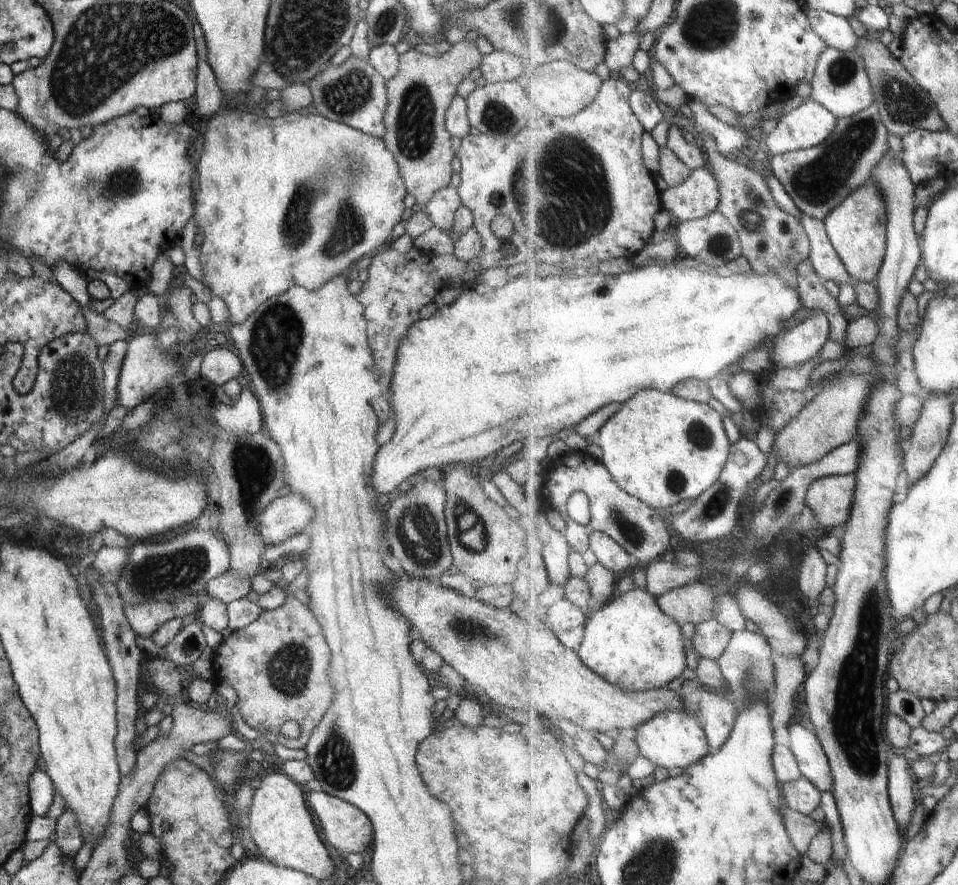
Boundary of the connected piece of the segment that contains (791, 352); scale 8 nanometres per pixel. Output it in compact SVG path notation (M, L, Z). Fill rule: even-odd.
M814 310L809 319L793 330L788 330L774 343L774 365L800 370L822 352L830 340L830 334L831 322L828 316L822 310Z

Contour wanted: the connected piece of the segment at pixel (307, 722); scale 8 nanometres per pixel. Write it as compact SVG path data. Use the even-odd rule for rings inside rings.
M290 592L283 606L264 610L258 620L246 628L233 631L214 649L212 680L226 682L236 692L238 705L235 708L250 728L273 741L281 740L292 748L302 750L332 702L328 664L330 648L320 624L308 606ZM291 720L300 727L300 736L283 739L280 726Z

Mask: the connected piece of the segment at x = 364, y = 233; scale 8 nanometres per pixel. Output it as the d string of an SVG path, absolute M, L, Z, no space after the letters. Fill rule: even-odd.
M243 107L229 114L214 115L208 120L204 134L204 150L198 160L198 178L200 182L193 208L196 208L194 212L198 232L202 232L200 264L204 284L213 296L218 296L226 302L230 310L231 325L244 324L268 299L284 295L292 286L300 286L310 291L318 290L338 274L347 274L364 256L374 255L380 246L386 246L390 242L388 238L396 224L402 220L405 210L404 199L407 195L396 160L386 149L383 140L362 134L350 126L334 122L320 114L301 116L299 113L290 113L279 118L267 118L247 112Z

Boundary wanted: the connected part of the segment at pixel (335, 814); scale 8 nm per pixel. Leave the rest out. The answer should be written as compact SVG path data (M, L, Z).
M308 792L308 800L329 845L349 853L364 853L373 839L373 827L366 814L326 792Z

